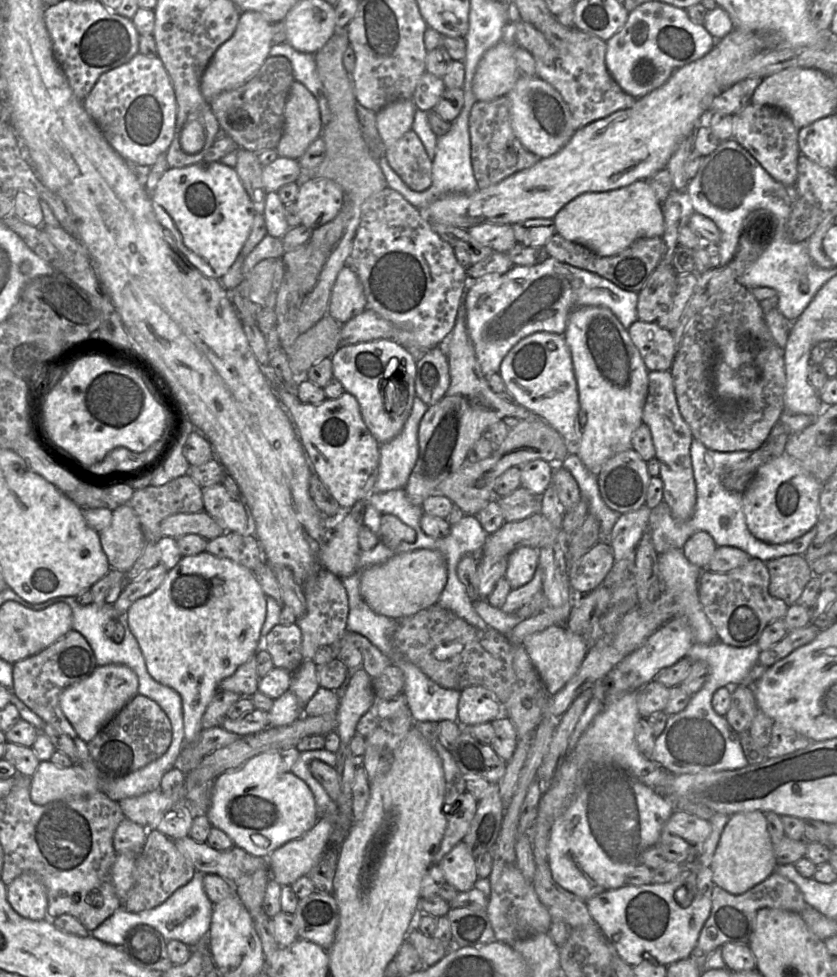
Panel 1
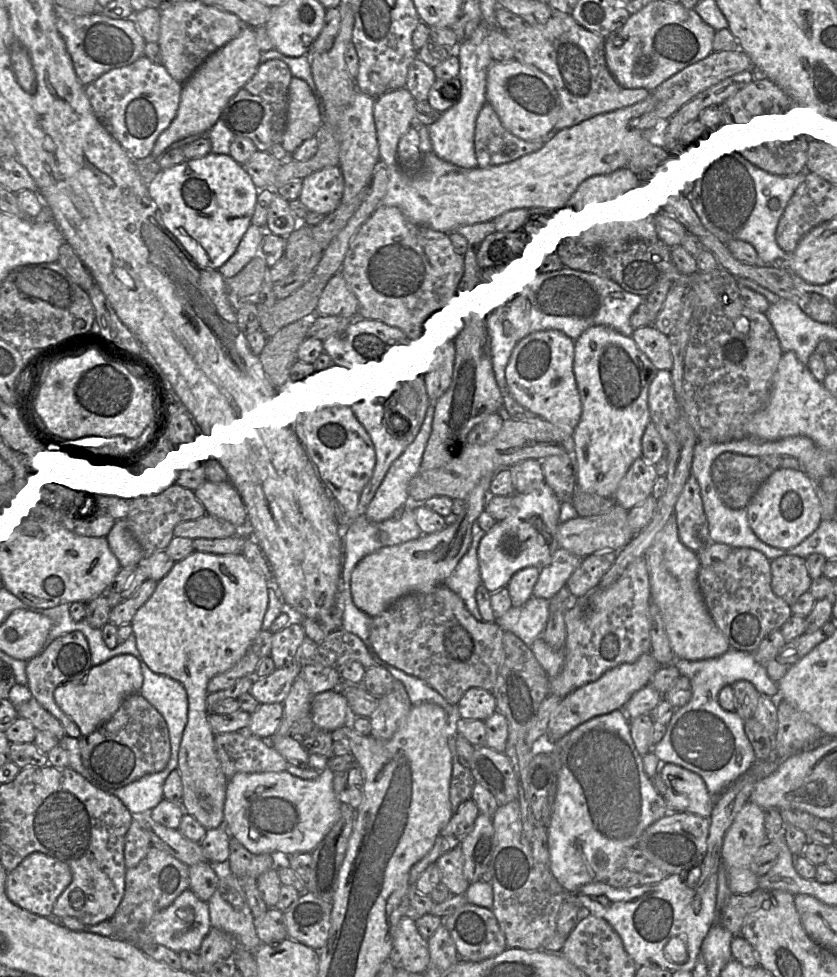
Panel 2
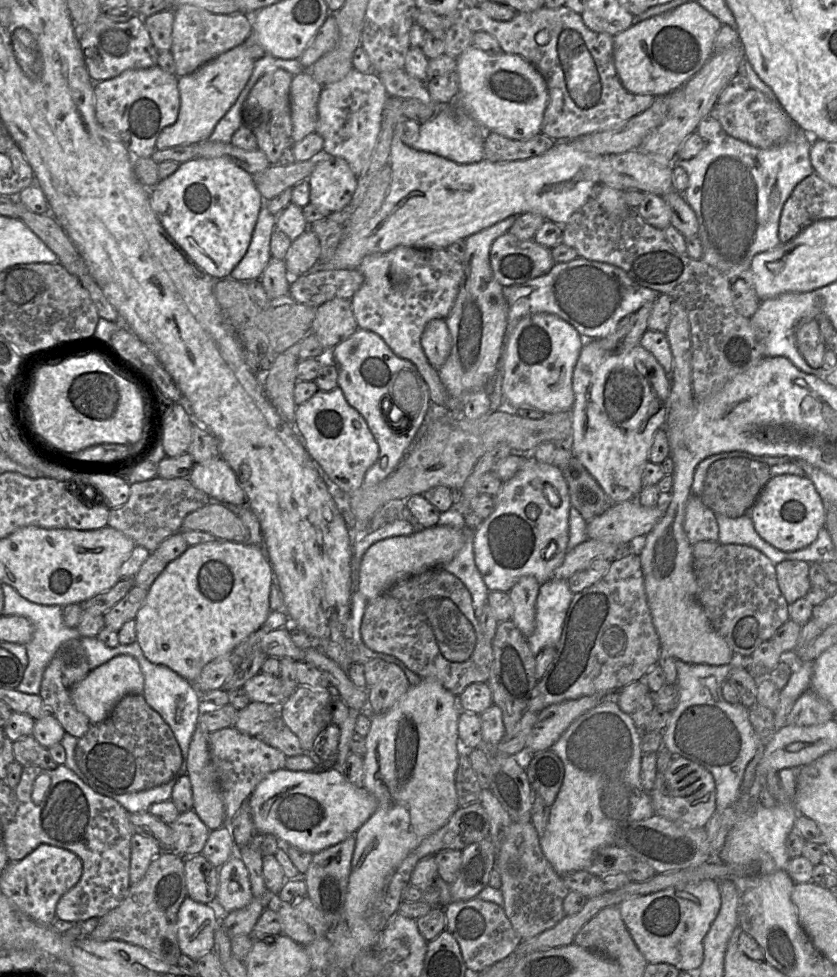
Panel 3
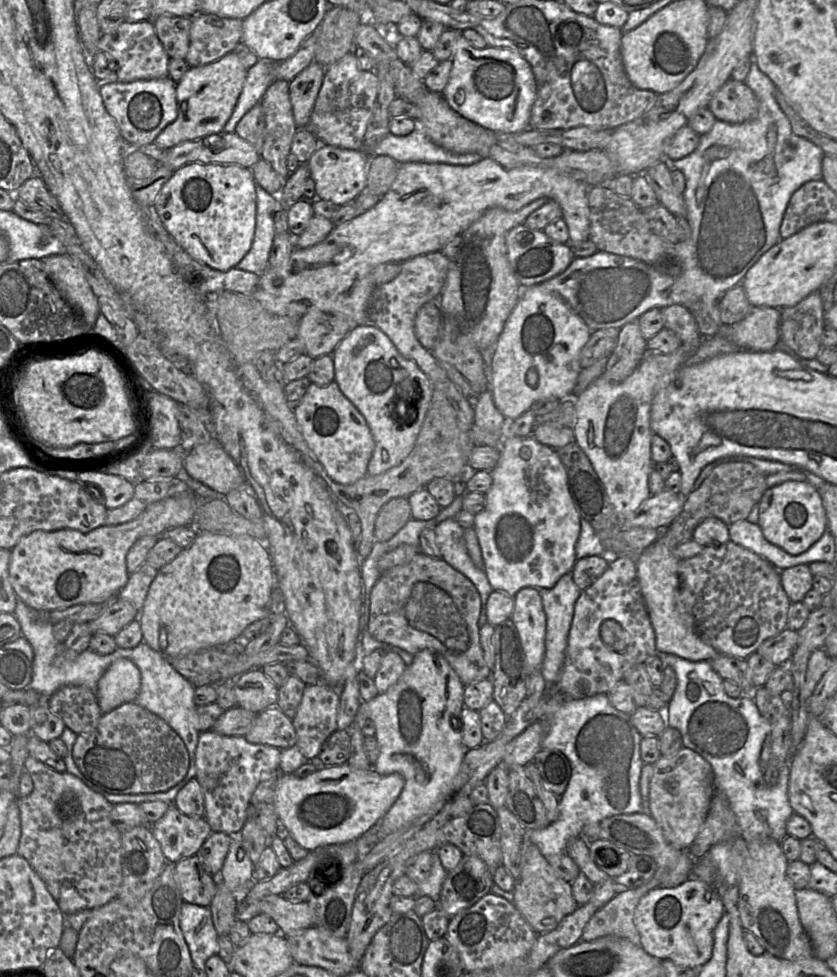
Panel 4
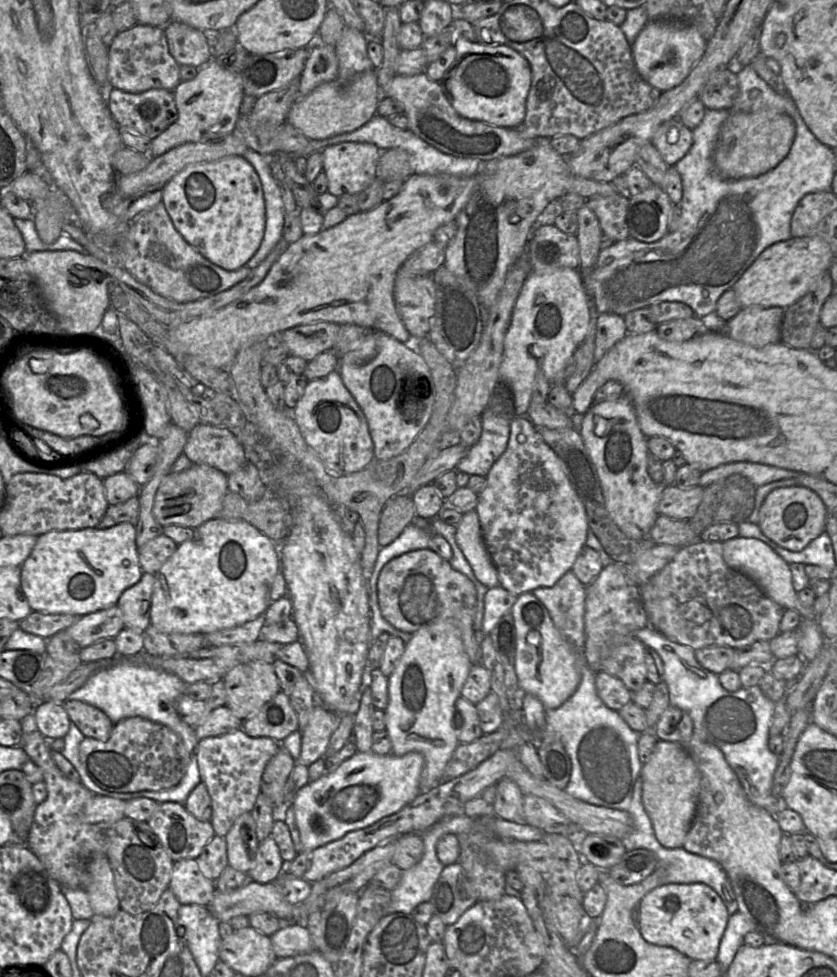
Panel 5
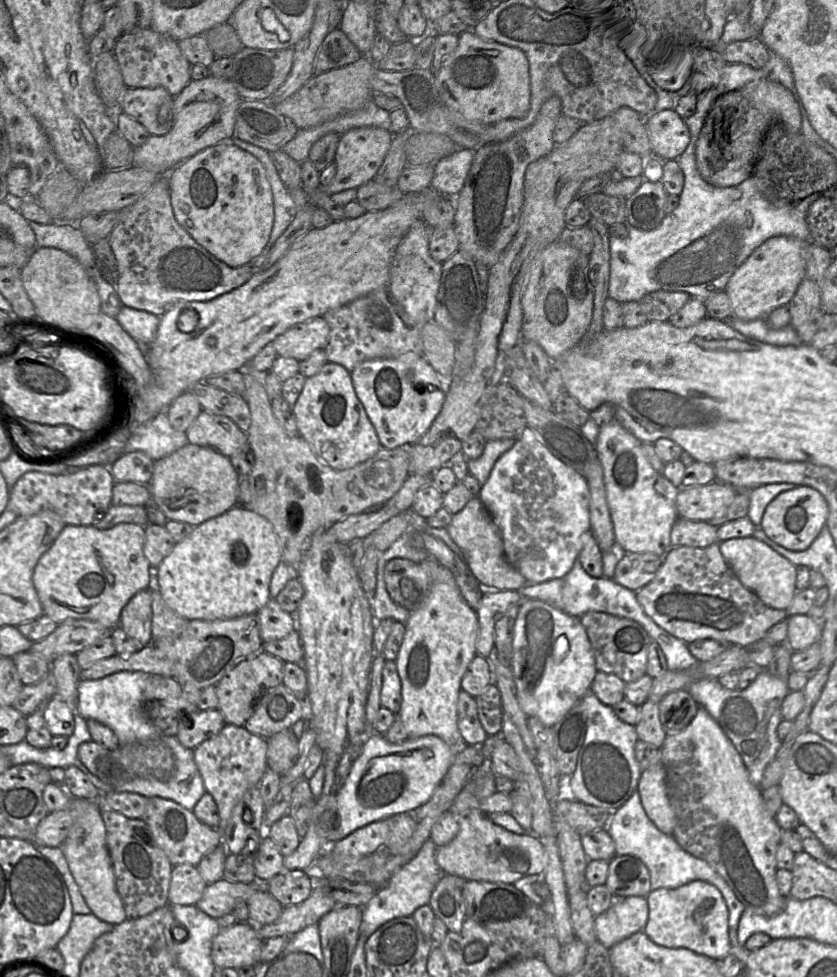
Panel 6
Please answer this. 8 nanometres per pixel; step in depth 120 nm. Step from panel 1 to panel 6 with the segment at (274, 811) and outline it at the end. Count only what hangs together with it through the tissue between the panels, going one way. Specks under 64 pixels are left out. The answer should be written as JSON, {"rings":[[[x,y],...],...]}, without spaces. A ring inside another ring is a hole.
{"rings":[[[375,733],[365,744],[361,755],[353,763],[348,777],[342,787],[334,795],[321,795],[317,798],[313,809],[311,822],[306,835],[301,839],[297,849],[283,859],[283,870],[308,870],[324,849],[329,847],[333,838],[324,839],[316,833],[316,823],[323,811],[332,811],[337,816],[337,829],[341,840],[372,822],[390,818],[402,812],[413,812],[425,804],[446,775],[458,752],[458,747],[451,747],[436,735],[425,735],[418,738],[408,738],[401,743],[389,742],[384,734]]]}

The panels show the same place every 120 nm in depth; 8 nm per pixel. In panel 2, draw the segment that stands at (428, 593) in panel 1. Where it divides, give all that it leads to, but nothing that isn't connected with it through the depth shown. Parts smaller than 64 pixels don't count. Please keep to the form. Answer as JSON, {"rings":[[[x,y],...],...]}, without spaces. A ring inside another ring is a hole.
{"rings":[[[485,475],[468,497],[456,520],[439,532],[423,534],[415,540],[381,548],[365,556],[352,573],[351,592],[355,605],[370,617],[386,610],[398,598],[444,584],[471,544],[471,526],[485,510],[491,496],[489,486],[493,475]]]}

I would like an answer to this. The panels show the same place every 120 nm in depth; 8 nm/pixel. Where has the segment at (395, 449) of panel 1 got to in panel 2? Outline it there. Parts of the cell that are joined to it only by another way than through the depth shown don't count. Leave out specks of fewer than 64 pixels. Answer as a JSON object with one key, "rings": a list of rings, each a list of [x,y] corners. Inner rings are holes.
{"rings":[[[427,399],[427,410],[417,427],[412,433],[412,440],[405,450],[391,463],[384,477],[382,478],[375,494],[365,509],[365,516],[371,522],[383,522],[403,508],[408,499],[408,485],[411,479],[419,472],[422,456],[431,434],[434,400]]]}

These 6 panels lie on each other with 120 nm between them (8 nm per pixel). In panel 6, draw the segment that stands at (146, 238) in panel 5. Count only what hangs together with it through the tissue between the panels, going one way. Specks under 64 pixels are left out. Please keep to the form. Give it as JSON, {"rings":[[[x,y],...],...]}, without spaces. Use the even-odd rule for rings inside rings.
{"rings":[[[168,175],[162,176],[139,200],[121,211],[121,218],[109,236],[118,270],[117,295],[123,306],[161,317],[180,302],[211,301],[246,283],[256,269],[249,265],[231,268],[199,245],[176,221],[171,206]]]}

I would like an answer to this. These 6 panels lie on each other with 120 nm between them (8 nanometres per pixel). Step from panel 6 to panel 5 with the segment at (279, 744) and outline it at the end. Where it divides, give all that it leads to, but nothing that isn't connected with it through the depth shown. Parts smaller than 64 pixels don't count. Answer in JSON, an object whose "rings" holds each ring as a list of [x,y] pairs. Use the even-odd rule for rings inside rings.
{"rings":[[[280,748],[267,763],[262,775],[260,791],[270,799],[279,814],[285,807],[284,787],[295,765],[296,761],[292,756]]]}

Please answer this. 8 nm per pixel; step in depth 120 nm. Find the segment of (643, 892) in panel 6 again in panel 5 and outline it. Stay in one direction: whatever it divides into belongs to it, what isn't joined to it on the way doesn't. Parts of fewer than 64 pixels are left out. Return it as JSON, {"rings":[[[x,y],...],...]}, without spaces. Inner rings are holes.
{"rings":[[[647,849],[627,851],[620,862],[607,872],[610,877],[622,886],[642,882],[659,866],[655,853]]]}

